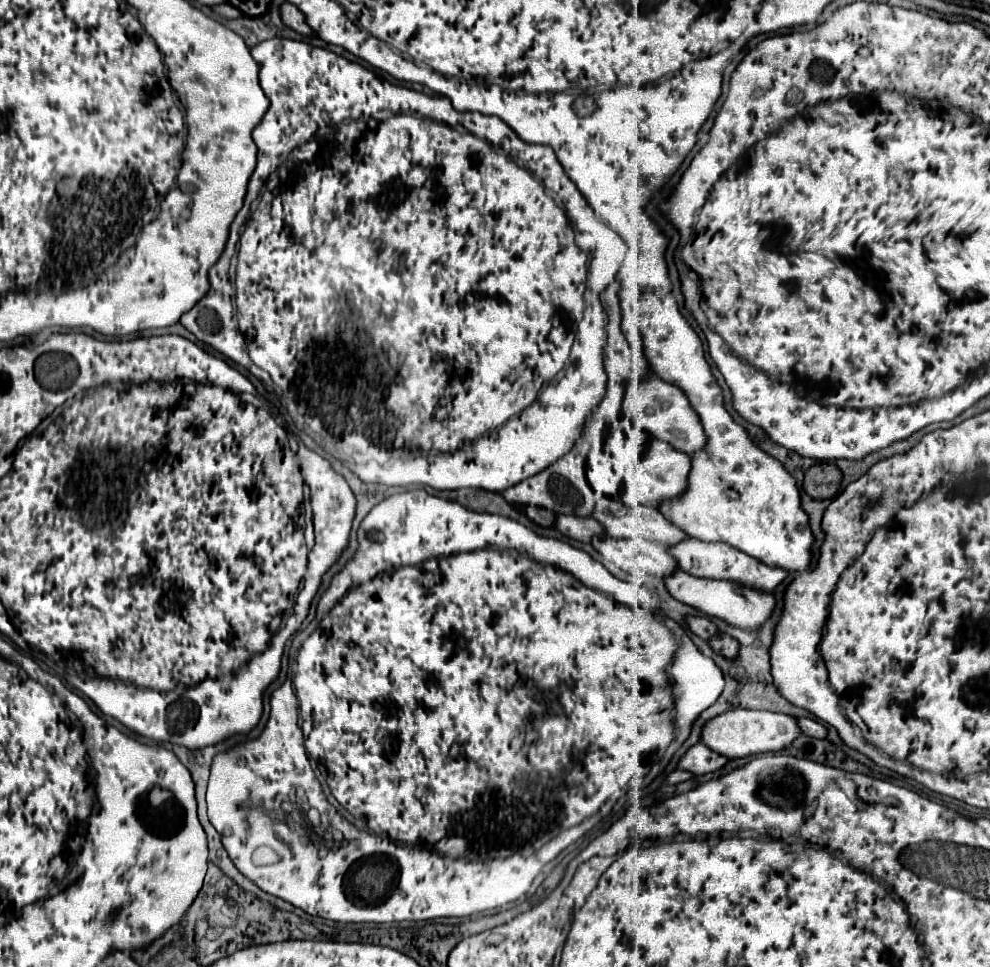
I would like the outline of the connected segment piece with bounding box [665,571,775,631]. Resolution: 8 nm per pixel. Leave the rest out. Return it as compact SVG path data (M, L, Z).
M677 571L669 581L665 581L667 591L681 603L695 607L697 611L717 617L733 627L739 629L761 629L767 619L773 615L775 609L775 597L769 593L757 593L755 589L741 589L741 585L733 585L731 581L709 581L709 579L697 579L685 571Z

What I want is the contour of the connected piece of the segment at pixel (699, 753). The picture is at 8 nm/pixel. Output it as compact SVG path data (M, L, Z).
M695 745L691 747L679 761L679 769L691 771L693 775L707 775L707 773L715 773L719 769L723 769L729 763L727 757L711 751L705 745Z

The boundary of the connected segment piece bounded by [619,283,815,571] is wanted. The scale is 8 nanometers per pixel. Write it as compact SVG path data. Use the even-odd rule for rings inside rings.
M623 285L621 289L621 307L623 307L623 323L621 329L631 335L633 325L641 333L645 357L657 377L663 381L669 381L671 385L677 385L685 391L685 395L693 401L693 409L701 413L703 429L709 437L709 449L705 453L697 453L697 457L691 459L693 467L689 473L689 489L683 493L673 505L661 505L661 513L669 517L677 527L685 529L689 537L701 539L705 543L727 543L735 549L741 549L743 553L763 561L771 567L781 567L785 571L805 571L811 565L813 559L813 543L815 535L809 527L809 515L801 507L801 495L797 489L795 479L785 471L785 467L775 461L775 457L769 457L763 449L759 449L749 433L733 421L729 411L723 405L723 393L717 385L715 375L711 373L711 367L705 359L703 343L697 337L697 333L691 329L687 319L681 315L675 297L673 295L661 295L657 291L647 291L639 285Z

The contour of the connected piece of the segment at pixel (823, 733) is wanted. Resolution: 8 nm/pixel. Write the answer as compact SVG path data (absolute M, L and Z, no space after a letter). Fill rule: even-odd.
M799 719L799 725L801 725L803 735L815 737L815 739L827 739L827 729L821 723L817 723L813 719Z

